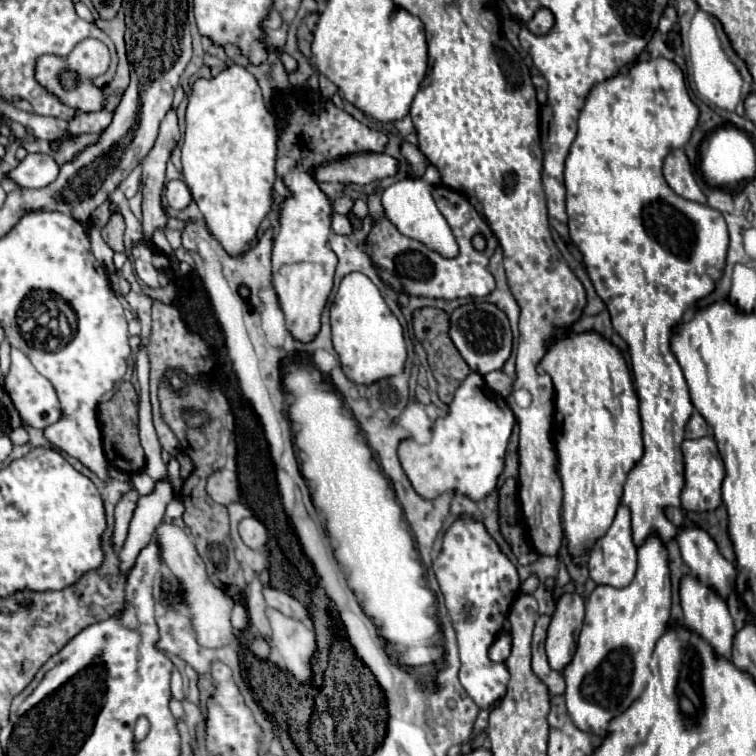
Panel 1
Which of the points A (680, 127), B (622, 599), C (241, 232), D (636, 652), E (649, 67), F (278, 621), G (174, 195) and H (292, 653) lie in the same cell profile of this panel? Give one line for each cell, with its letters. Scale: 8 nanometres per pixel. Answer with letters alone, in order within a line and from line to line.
A E
B D
C
F H
G

